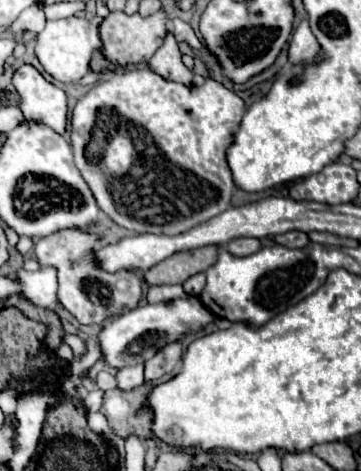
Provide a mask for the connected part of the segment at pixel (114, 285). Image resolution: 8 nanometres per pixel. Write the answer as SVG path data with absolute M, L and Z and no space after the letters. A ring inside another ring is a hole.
M61 229L35 243L35 255L39 265L57 269L59 303L75 317L79 319L85 317L83 319L85 323L97 323L97 325L101 325L105 319L111 319L135 309L141 299L141 281L135 273L129 273L129 271L105 273L103 269L97 269L97 265L93 265L93 249L97 249L99 243L101 243L101 235L89 233L87 229ZM83 291L95 291L95 303L87 299ZM81 313L87 313L87 315L81 315Z

